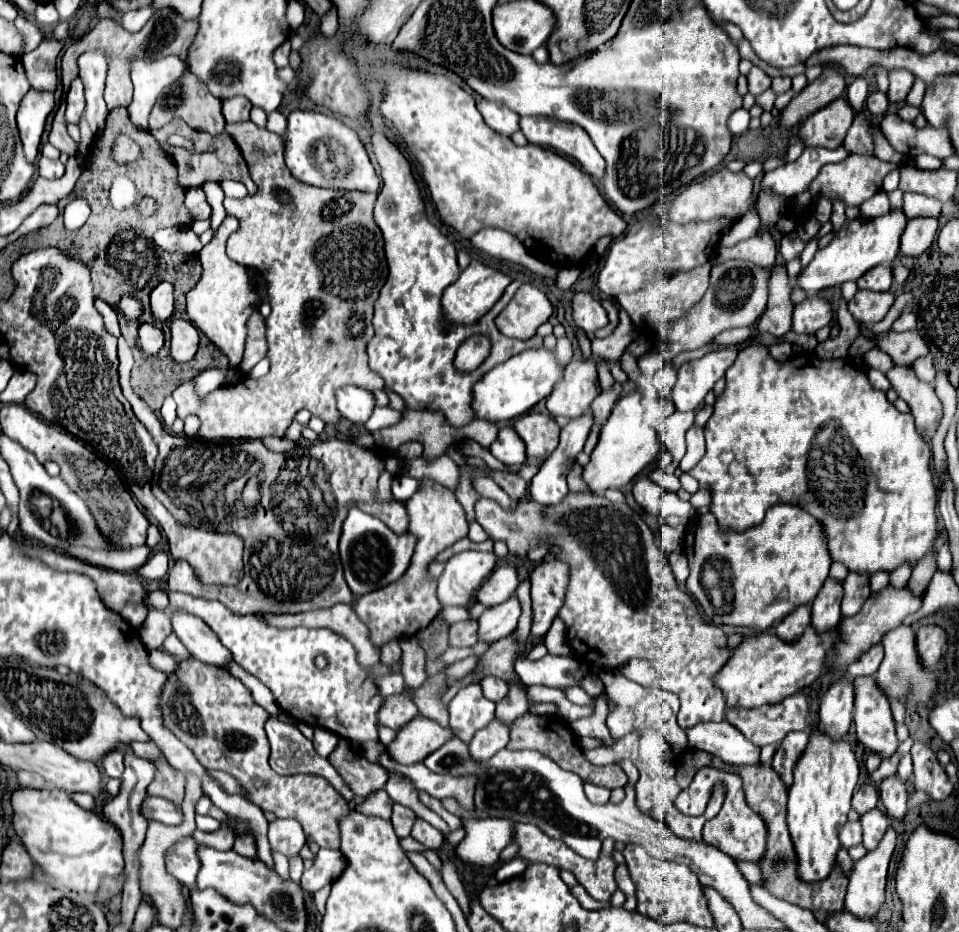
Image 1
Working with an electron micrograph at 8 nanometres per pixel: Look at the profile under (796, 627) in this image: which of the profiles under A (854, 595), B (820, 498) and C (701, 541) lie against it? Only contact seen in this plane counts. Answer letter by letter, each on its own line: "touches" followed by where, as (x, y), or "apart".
A: apart
B: apart
C: touches (790, 613)

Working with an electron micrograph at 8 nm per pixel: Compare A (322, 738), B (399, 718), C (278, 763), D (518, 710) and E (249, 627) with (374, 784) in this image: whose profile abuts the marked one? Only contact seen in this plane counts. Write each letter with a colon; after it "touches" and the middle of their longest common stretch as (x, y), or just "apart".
A: touches (335, 747)
B: apart
C: touches (341, 775)
D: apart
E: touches (347, 740)

